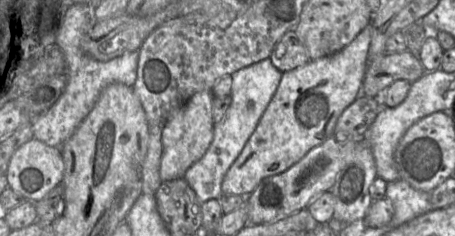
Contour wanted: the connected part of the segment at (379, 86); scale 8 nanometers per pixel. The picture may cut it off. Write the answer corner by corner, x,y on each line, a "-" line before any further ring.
403,51
385,53
381,59
368,63
362,84
363,95
380,100
383,92
396,80
407,80
410,83
426,73
418,56

